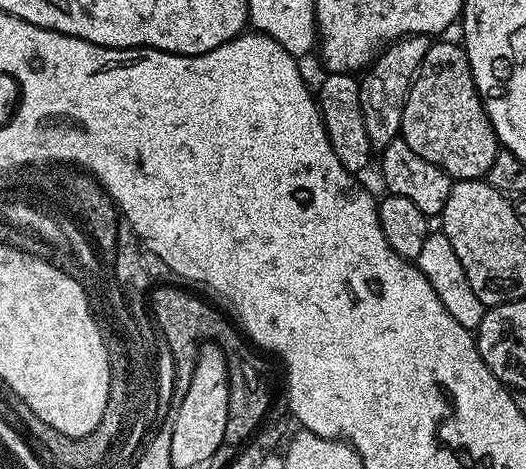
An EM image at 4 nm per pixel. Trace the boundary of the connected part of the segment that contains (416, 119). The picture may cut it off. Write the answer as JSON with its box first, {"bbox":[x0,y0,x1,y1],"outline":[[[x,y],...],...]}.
{"bbox":[400,40,498,180],"outline":[[[441,40],[431,43],[411,82],[400,138],[454,180],[481,180],[498,153],[498,135],[478,97],[466,49],[461,43]]]}

